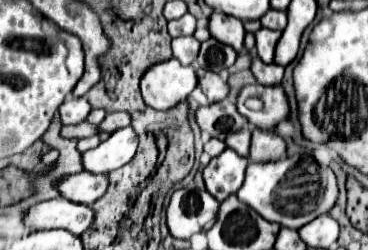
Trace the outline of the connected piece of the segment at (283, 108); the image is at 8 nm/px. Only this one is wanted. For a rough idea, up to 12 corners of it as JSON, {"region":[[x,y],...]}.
{"region":[[280,85],[252,87],[264,101],[262,111],[246,107],[246,97],[238,99],[238,111],[260,129],[276,129],[288,119],[290,105]]}

